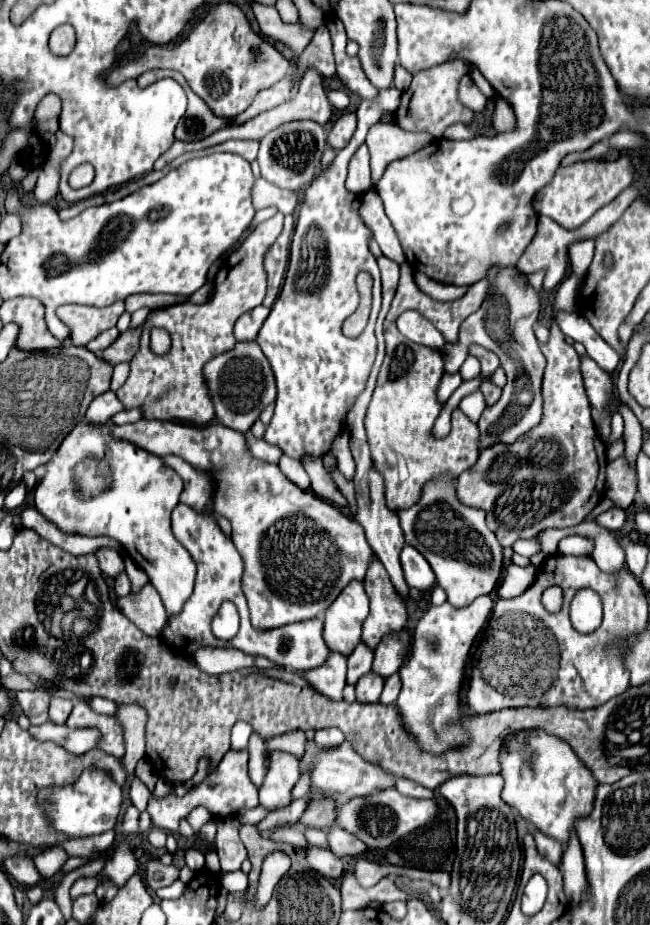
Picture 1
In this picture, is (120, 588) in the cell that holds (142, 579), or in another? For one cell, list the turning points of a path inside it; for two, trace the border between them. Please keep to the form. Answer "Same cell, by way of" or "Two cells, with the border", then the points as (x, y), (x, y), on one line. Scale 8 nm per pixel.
Two cells, with the border (125, 571), (126, 574), (128, 574), (128, 578), (131, 584), (130, 593)

